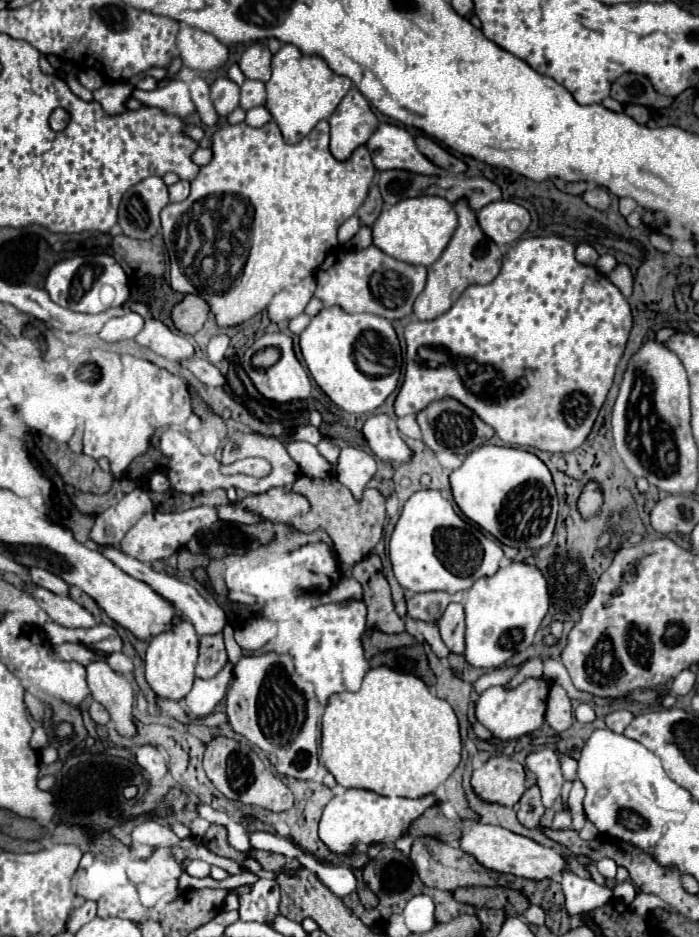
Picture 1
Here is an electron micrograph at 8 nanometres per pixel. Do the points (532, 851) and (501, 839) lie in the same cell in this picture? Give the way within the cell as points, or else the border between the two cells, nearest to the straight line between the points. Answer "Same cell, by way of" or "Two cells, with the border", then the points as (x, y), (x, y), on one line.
Same cell, by way of (522, 853)

